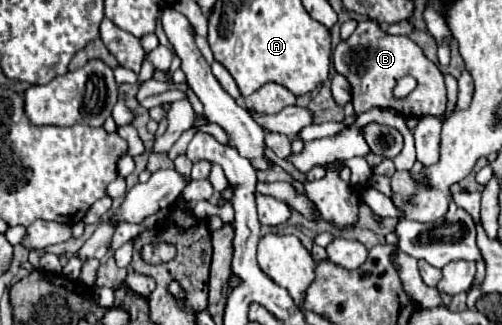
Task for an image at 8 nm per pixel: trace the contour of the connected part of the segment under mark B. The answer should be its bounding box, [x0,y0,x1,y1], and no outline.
[332,20,446,116]

